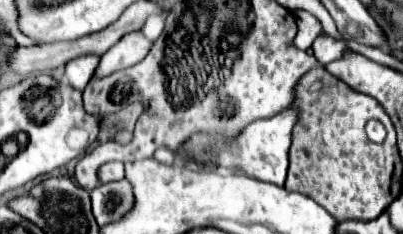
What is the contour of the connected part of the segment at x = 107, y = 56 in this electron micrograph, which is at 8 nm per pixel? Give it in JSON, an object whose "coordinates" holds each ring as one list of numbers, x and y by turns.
{"coordinates":[[131,32,131,34,123,36,115,46,111,46,103,54,103,58,95,70,95,76,105,78,113,72,131,68,133,64,137,64,139,60,143,60,147,56,149,48,151,48,151,42,143,36,143,32]]}

